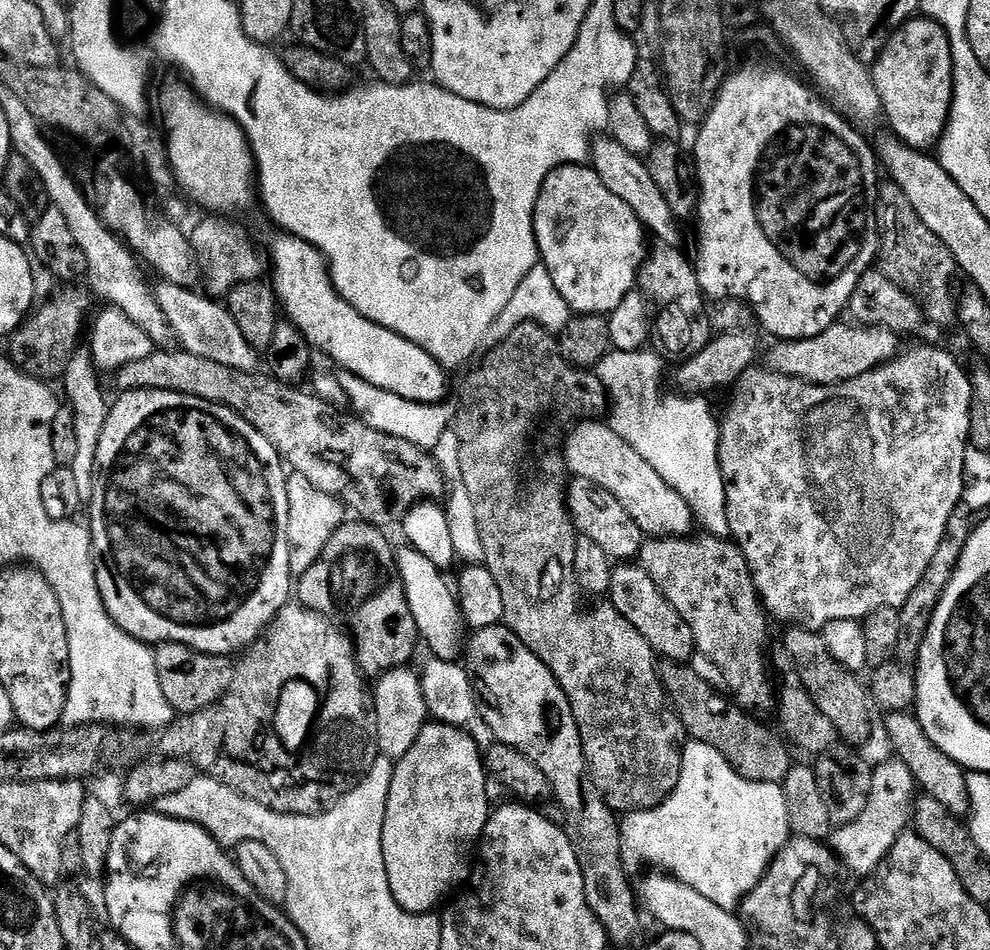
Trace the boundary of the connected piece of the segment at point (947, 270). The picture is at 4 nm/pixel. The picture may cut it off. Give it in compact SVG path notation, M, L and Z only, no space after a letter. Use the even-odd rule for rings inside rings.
M890 178L885 179L885 184L880 188L880 197L876 200L876 224L880 227L880 264L878 270L894 282L910 298L914 298L916 305L924 311L925 321L931 324L957 323L957 297L952 297L952 279L958 276L956 260L950 250L937 236L918 218L914 206L906 198L906 194Z

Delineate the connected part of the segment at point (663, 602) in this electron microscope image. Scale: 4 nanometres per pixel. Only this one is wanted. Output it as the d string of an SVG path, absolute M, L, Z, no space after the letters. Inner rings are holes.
M632 562L613 567L610 603L624 615L630 626L634 626L634 630L638 630L638 634L642 634L642 638L646 638L646 642L650 642L657 657L677 662L691 661L697 649L690 626L686 626L678 610L670 606L668 599L658 590L654 578L650 578L644 568Z

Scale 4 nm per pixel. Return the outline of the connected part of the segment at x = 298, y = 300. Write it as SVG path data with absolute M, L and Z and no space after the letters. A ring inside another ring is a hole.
M280 234L270 254L270 283L276 293L279 307L286 320L304 336L310 348L333 360L337 369L352 371L358 378L365 379L371 385L390 391L399 398L408 399L412 403L432 404L445 399L444 391L448 388L445 369L426 350L422 350L414 342L394 334L394 330L386 330L374 322L370 322L350 302L346 302L332 285L332 275L328 273L328 261L313 244L297 236Z

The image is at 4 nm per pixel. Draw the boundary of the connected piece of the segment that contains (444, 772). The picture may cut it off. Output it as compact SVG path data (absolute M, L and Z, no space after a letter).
M429 722L422 734L418 734L418 742L406 750L401 760L395 761L392 769L386 822L382 826L382 854L390 890L404 912L431 913L459 884L467 885L472 875L474 857L490 815L490 777L482 748L480 752L475 738L468 732L463 727Z

